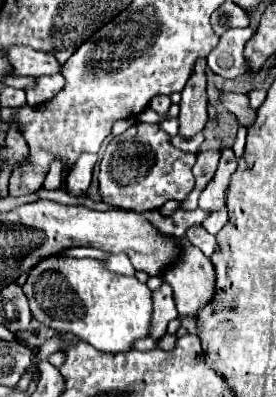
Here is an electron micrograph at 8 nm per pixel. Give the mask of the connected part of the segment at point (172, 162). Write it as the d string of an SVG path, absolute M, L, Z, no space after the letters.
M134 124L120 136L114 136L104 152L104 158L100 162L100 194L106 202L134 212L160 208L168 200L186 200L188 194L194 190L194 162L196 154L174 148L170 144L170 136L164 130L160 130L158 124Z

